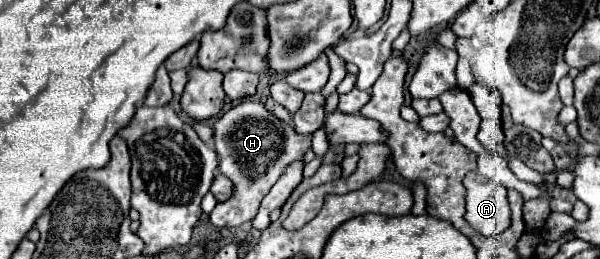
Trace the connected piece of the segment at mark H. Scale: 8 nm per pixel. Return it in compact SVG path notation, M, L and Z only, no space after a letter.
M242 101L214 123L212 143L220 159L220 173L234 181L234 193L230 195L230 199L218 203L210 213L210 223L222 229L242 225L256 217L260 201L280 179L286 167L294 161L300 161L304 153L312 149L312 135L294 133L294 125L278 119L260 101Z

